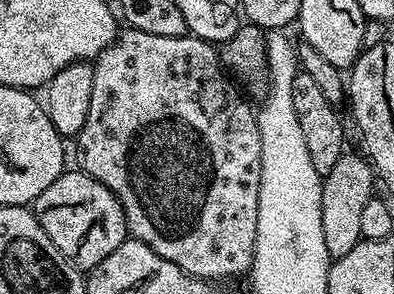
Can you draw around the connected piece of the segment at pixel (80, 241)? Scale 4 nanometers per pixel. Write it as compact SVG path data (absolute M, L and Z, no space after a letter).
M82 170L64 171L49 190L35 199L33 211L53 246L57 246L63 257L80 270L95 268L101 258L113 254L113 250L117 250L117 246L129 236L121 202L105 185Z

